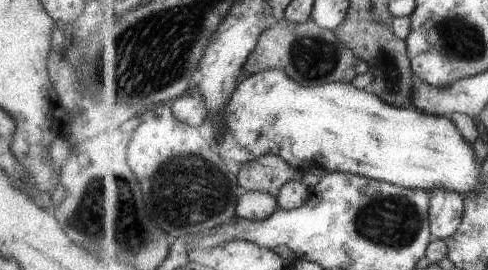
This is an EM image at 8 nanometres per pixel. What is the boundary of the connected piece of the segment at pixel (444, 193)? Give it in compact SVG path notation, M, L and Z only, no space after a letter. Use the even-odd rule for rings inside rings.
M434 188L430 192L430 223L433 240L448 240L458 234L466 214L466 202L458 192Z

